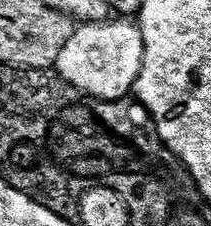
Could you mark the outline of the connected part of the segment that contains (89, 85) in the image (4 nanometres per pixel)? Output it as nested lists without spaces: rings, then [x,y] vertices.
[[[134,21],[89,22],[75,29],[69,44],[65,44],[57,63],[57,74],[86,97],[117,102],[134,91],[144,56],[143,37]]]

